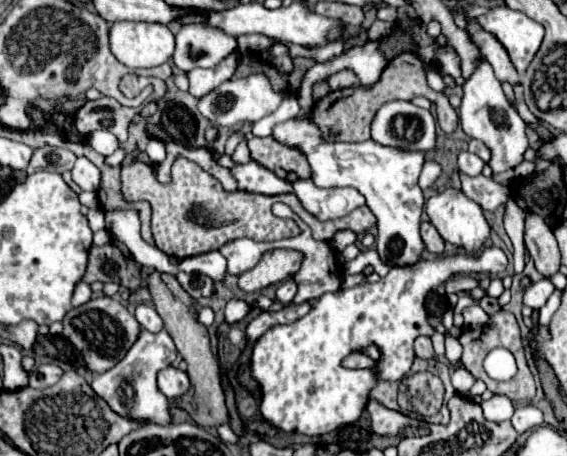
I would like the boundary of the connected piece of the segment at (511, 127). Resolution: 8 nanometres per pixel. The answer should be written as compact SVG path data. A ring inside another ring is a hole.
M483 56L477 58L477 68L469 76L469 80L463 84L463 104L459 108L459 120L467 136L479 138L485 142L493 154L489 166L493 172L505 172L507 168L515 168L523 160L523 152L529 148L527 136L525 136L525 122L517 114L515 108L509 106L501 82L495 78L493 68L489 62L485 62Z

